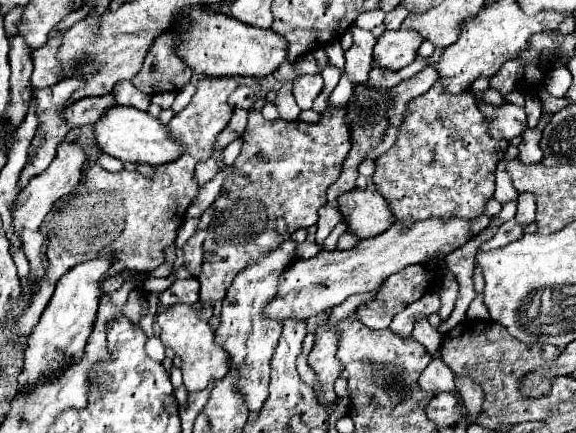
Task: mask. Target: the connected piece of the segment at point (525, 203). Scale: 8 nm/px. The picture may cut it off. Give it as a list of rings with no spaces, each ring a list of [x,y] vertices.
[[[519,193],[515,219],[521,225],[529,225],[535,221],[535,197],[533,197],[533,193]]]

